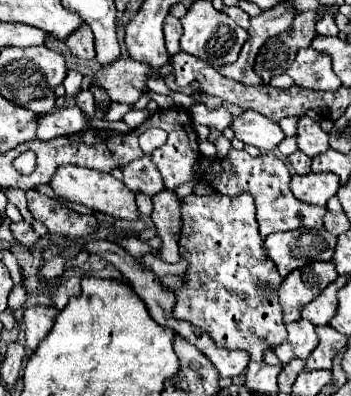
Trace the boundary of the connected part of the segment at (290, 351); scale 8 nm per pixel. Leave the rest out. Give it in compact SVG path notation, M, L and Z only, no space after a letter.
M299 319L287 325L287 341L277 345L275 353L281 363L289 363L291 359L307 359L307 355L317 347L317 343L319 339L315 327L309 321Z

